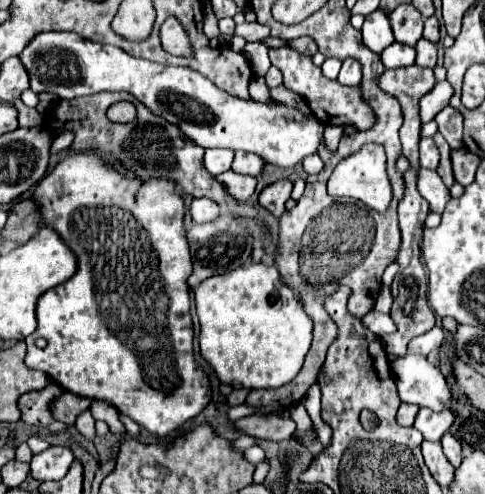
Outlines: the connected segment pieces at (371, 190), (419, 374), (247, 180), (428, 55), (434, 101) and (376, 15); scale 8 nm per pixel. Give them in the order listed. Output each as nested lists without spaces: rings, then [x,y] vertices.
[[[365,144],[360,151],[343,158],[333,170],[327,190],[331,196],[355,198],[367,208],[379,213],[385,212],[392,200],[392,187],[385,170],[385,150],[379,144]]]
[[[401,356],[391,360],[391,370],[403,402],[425,406],[435,412],[441,412],[453,402],[451,384],[437,366],[427,362],[427,358]]]
[[[227,170],[227,172],[219,174],[217,180],[225,186],[225,190],[227,190],[233,198],[239,198],[239,200],[249,200],[249,198],[253,196],[255,184],[257,184],[257,178],[243,176],[243,174],[235,174],[233,170]]]
[[[421,38],[415,46],[417,50],[417,66],[427,66],[427,68],[435,68],[437,62],[437,46],[425,38]]]
[[[437,82],[431,92],[421,98],[421,122],[431,122],[451,100],[453,88],[449,82]]]
[[[375,10],[375,12],[371,12],[369,16],[365,16],[363,42],[365,42],[365,46],[369,46],[375,54],[381,54],[387,46],[391,46],[391,44],[395,42],[393,34],[391,34],[389,18],[387,18],[381,10]]]

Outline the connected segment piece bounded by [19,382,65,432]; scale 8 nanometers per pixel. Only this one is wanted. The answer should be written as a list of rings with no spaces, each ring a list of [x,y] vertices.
[[[51,382],[43,390],[23,394],[23,398],[19,400],[21,420],[27,424],[33,424],[33,426],[49,428],[51,432],[63,432],[65,430],[63,422],[55,420],[51,414],[51,404],[59,396],[59,392],[63,392],[63,388],[59,384]]]

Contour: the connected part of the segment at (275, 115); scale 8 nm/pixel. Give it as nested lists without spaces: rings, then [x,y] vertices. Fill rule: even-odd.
[[[39,32],[19,54],[21,64],[25,66],[29,80],[31,80],[31,90],[33,92],[53,92],[59,98],[79,98],[79,96],[89,96],[97,94],[103,90],[109,92],[131,92],[139,102],[143,102],[151,112],[161,114],[167,118],[167,122],[175,122],[195,144],[201,148],[229,148],[229,150],[243,150],[243,152],[253,152],[265,162],[279,166],[279,168],[293,168],[297,166],[305,156],[313,154],[321,142],[323,136],[323,124],[317,122],[313,116],[303,116],[297,108],[289,108],[283,104],[265,104],[257,102],[253,98],[239,98],[231,96],[223,90],[219,90],[211,80],[201,76],[199,72],[191,68],[181,68],[181,66],[167,66],[167,64],[157,64],[149,60],[139,60],[129,56],[127,52],[119,50],[117,46],[111,44],[97,44],[87,38],[81,38],[75,32]]]

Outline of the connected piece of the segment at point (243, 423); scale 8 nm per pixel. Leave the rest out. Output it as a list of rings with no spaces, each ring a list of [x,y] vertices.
[[[253,414],[253,416],[237,420],[237,428],[255,438],[281,442],[293,436],[295,422],[291,418],[281,418],[273,414]]]

